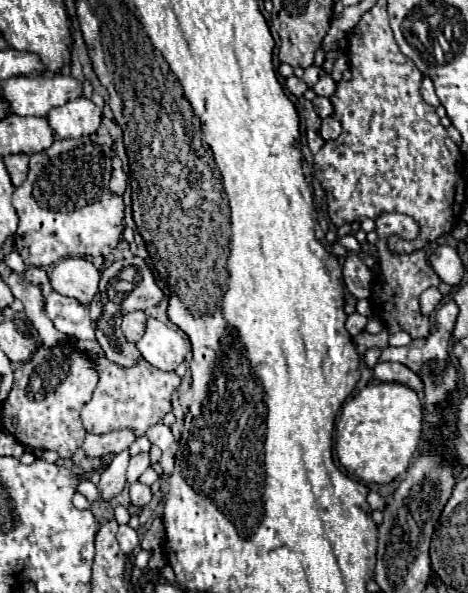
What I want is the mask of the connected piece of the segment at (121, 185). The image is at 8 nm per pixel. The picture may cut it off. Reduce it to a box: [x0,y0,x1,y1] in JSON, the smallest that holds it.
[110,169,126,195]

